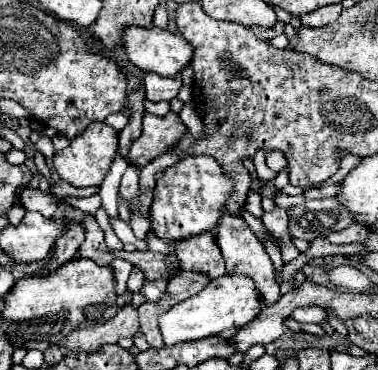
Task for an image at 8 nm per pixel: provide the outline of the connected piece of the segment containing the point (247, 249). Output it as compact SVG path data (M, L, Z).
M223 215L221 225L217 229L217 243L219 243L223 259L227 263L227 275L247 275L247 277L251 277L255 281L255 289L259 291L259 299L261 299L263 307L271 307L283 297L281 291L279 291L277 271L273 267L273 261L269 259L263 243L253 235L253 231L247 227L247 223L241 217Z

